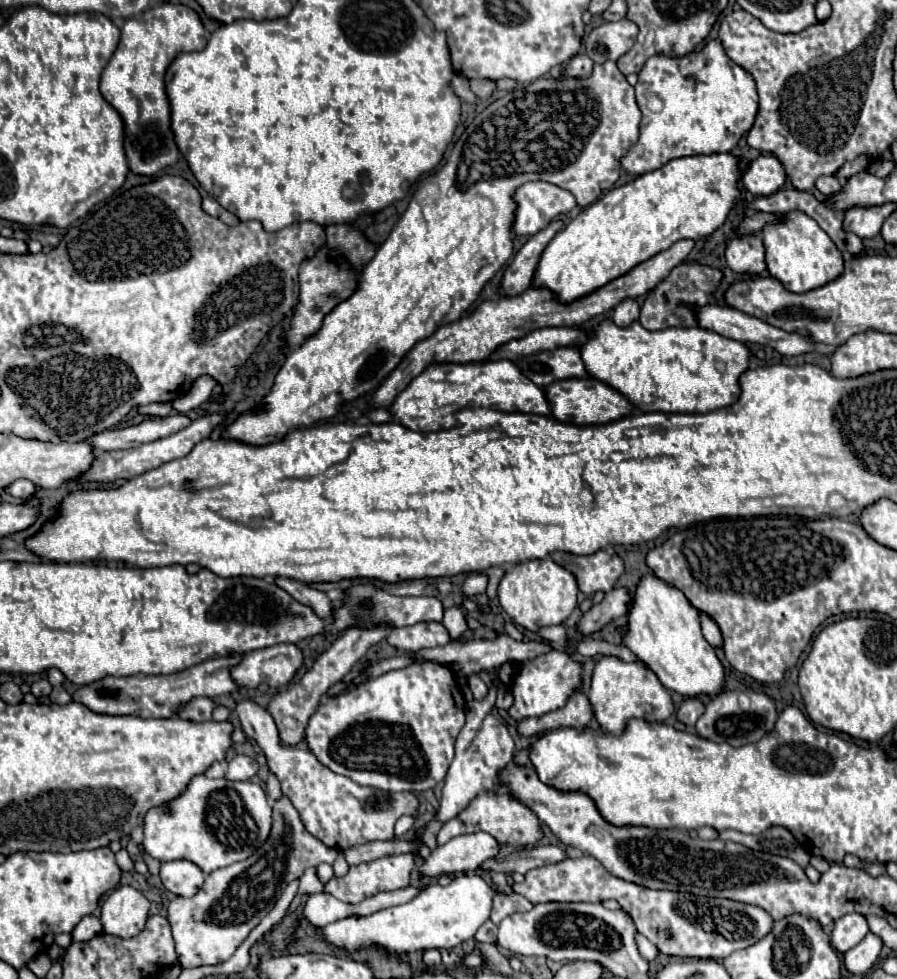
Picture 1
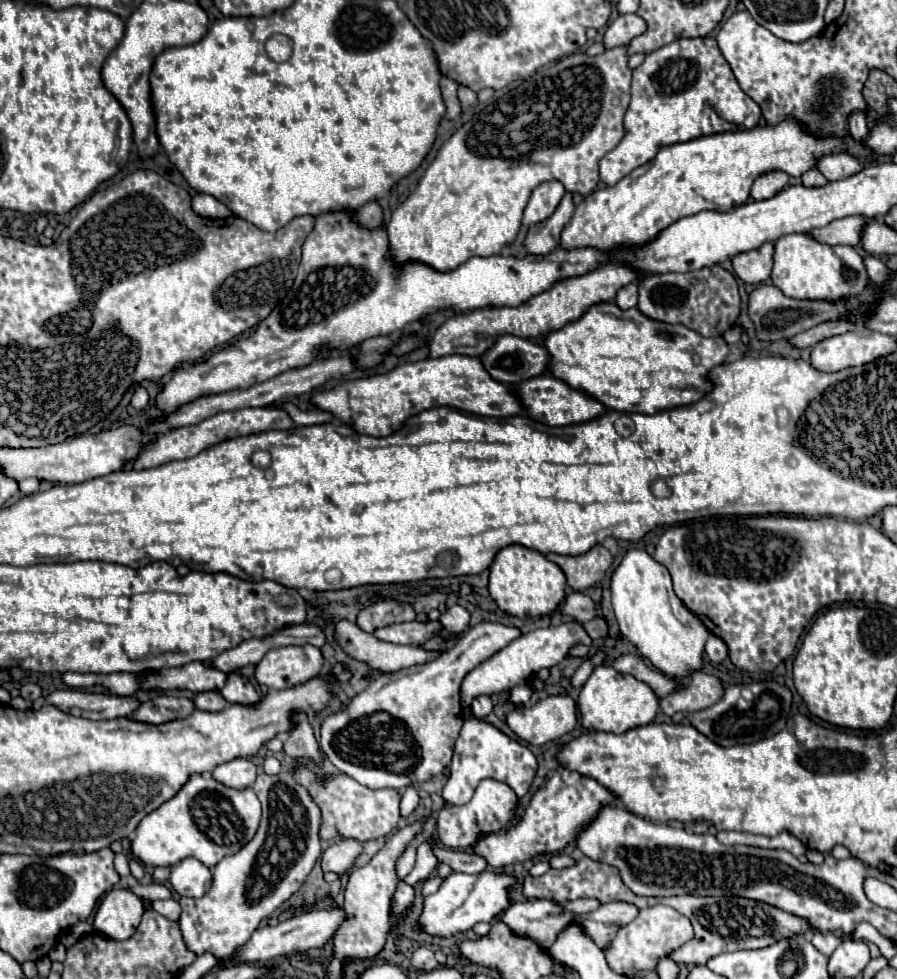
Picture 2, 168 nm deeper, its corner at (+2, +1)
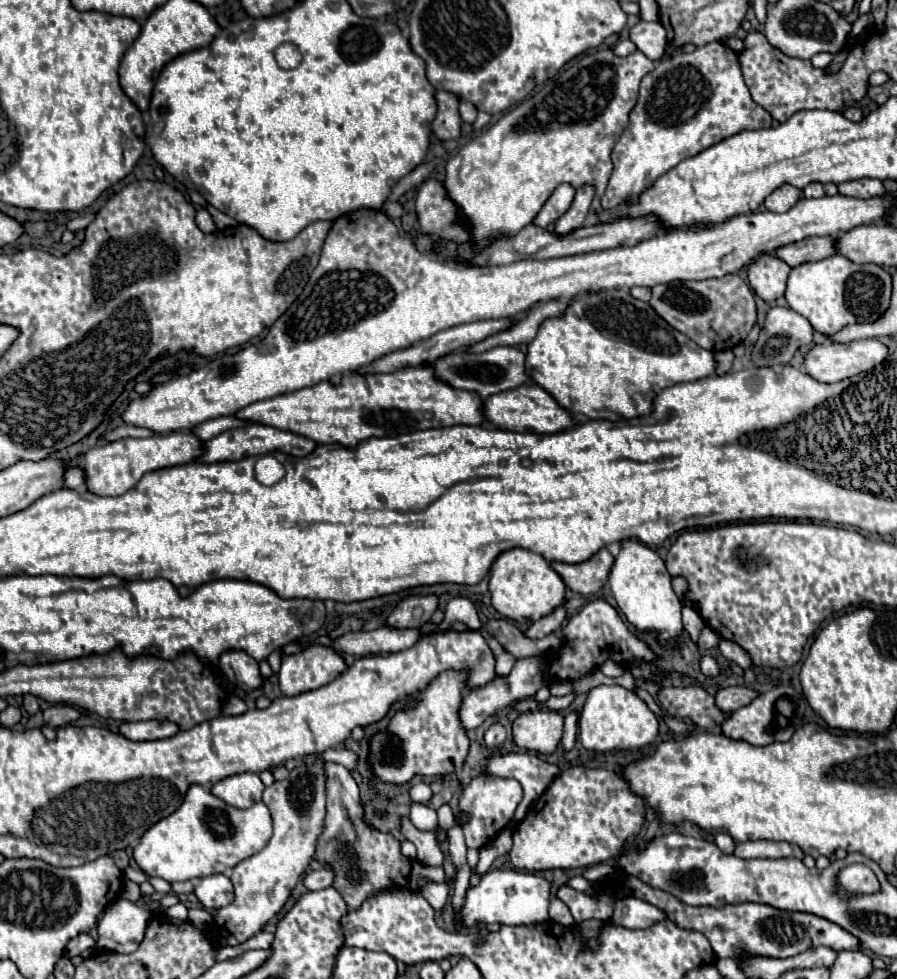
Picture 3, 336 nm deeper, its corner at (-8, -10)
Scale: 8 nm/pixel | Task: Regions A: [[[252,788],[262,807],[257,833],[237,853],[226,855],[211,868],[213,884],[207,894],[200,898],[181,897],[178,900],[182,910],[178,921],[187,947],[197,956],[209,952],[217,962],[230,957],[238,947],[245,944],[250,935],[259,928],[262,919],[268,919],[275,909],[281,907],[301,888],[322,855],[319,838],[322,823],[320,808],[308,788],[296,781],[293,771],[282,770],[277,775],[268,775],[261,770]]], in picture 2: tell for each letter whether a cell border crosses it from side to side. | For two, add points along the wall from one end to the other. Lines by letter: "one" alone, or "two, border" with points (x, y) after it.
A: one

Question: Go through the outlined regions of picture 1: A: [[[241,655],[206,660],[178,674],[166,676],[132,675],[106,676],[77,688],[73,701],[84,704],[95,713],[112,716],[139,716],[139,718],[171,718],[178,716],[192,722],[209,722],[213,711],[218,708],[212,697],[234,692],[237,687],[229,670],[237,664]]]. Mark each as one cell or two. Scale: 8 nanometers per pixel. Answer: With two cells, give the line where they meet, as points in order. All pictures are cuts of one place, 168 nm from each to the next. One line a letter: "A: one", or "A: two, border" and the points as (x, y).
A: two, border (211, 697), (198, 696), (191, 699), (178, 711), (178, 715)

